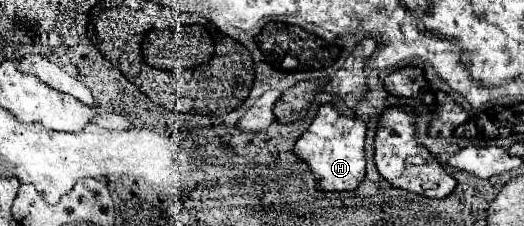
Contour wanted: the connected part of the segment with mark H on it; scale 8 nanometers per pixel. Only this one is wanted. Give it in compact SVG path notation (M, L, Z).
M322 105L304 131L304 135L296 141L294 153L306 161L316 177L316 187L322 191L352 191L364 179L364 137L366 125L358 119L348 119L336 111L334 105Z

